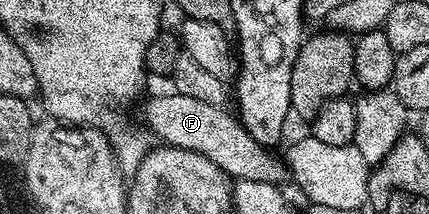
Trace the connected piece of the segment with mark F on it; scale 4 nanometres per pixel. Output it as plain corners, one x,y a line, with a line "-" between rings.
174,91
169,95
150,98
144,105
144,119
149,132
156,133
163,144
202,153
233,180
244,179
279,186
289,176
285,160
281,156
276,157
271,148
264,147
254,137
250,137
240,119
233,112
228,112
225,106
209,105
206,101
195,100
194,97

